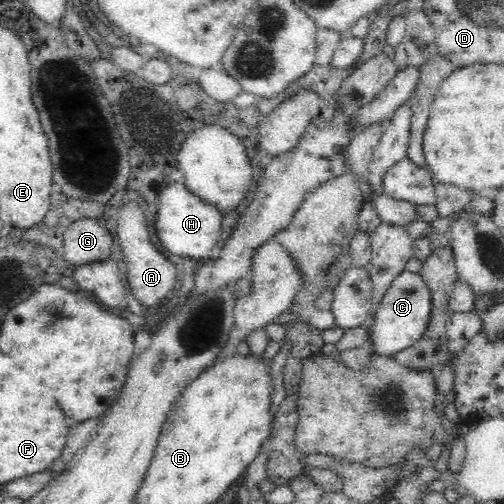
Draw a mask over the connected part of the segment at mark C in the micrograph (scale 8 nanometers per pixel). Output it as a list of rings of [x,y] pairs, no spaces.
[[[402,271],[392,281],[390,288],[387,288],[386,294],[382,296],[382,302],[378,304],[378,310],[374,312],[374,318],[371,318],[368,334],[374,355],[392,357],[420,340],[428,328],[430,312],[432,293],[426,281],[422,279],[420,273]]]

